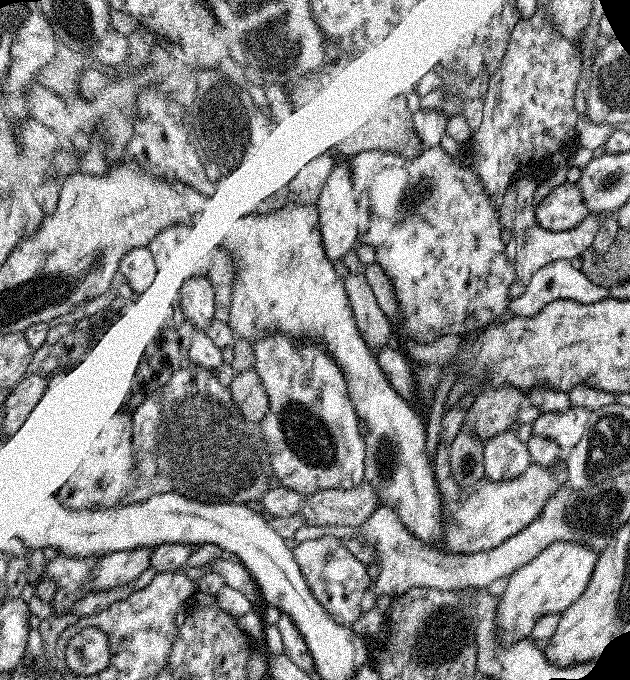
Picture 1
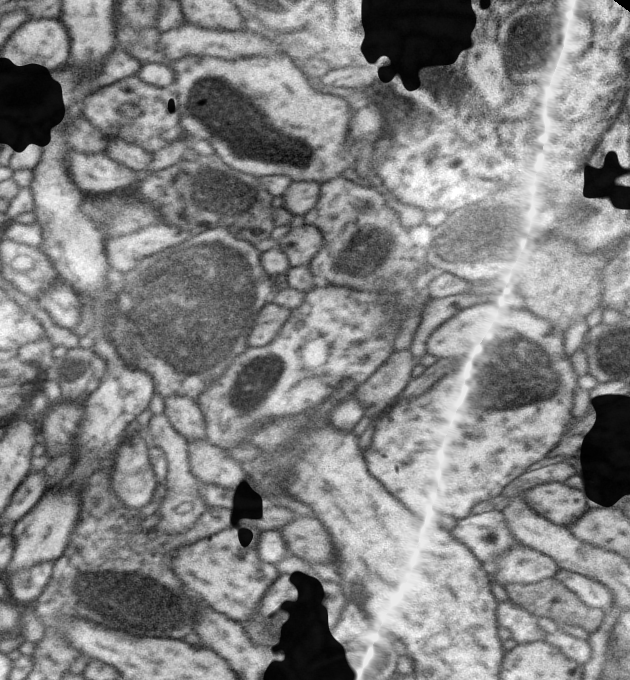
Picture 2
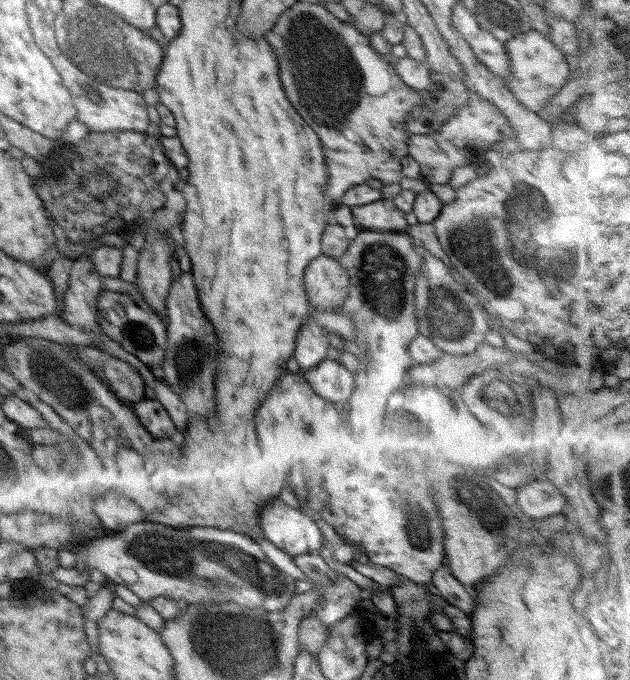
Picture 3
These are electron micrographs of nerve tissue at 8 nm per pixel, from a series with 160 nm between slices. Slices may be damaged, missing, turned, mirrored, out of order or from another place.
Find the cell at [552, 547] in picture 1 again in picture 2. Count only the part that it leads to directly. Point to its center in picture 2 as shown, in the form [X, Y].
[139, 660]

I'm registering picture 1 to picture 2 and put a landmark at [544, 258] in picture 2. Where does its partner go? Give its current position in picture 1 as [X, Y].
[295, 87]

